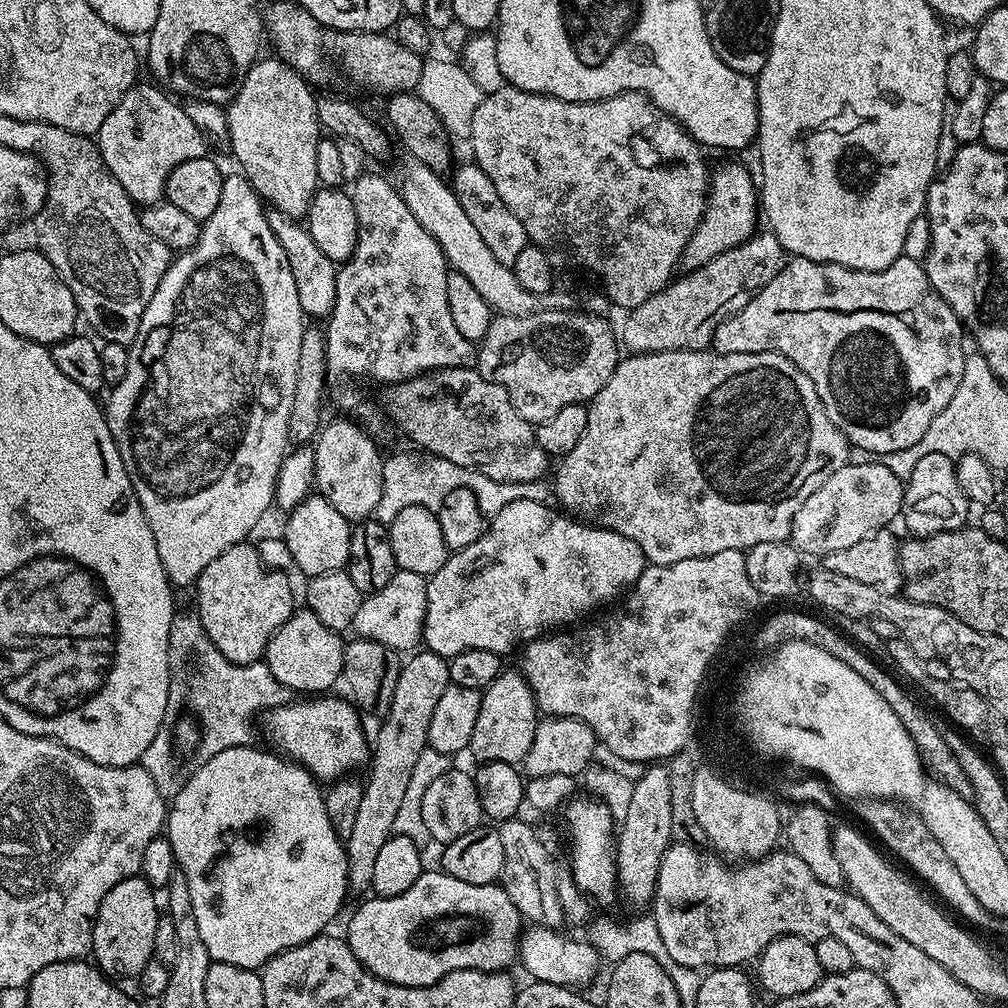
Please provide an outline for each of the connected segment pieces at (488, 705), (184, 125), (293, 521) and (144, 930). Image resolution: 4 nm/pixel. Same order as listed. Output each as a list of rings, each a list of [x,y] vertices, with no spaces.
[[[519,670],[501,671],[489,688],[483,689],[478,710],[478,722],[474,722],[474,734],[470,734],[467,751],[472,752],[476,762],[506,762],[517,766],[523,765],[530,754],[534,742],[538,709],[532,685],[528,677]]]
[[[140,82],[110,110],[106,122],[102,122],[98,147],[105,166],[118,178],[122,190],[137,205],[147,206],[165,199],[164,187],[174,166],[205,155],[206,141],[200,127],[188,116],[187,107],[179,108],[166,93]]]
[[[309,494],[298,507],[287,513],[288,525],[282,539],[288,544],[295,567],[305,572],[305,577],[339,572],[348,563],[353,525],[321,494]]]
[[[137,874],[118,882],[118,886],[114,886],[114,890],[110,890],[110,894],[106,894],[106,898],[102,898],[102,902],[98,906],[96,920],[92,923],[90,952],[93,957],[96,955],[95,967],[99,968],[105,976],[109,978],[132,976],[132,978],[136,978],[139,977],[140,971],[153,960],[154,934],[162,912],[161,909],[156,909],[156,896],[152,891],[154,891],[153,885],[143,875]]]

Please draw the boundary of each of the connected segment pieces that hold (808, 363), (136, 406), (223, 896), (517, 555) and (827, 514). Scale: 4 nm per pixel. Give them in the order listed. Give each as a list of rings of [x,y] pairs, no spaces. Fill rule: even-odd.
[[[902,254],[893,264],[886,266],[883,272],[867,272],[857,268],[847,268],[841,264],[823,264],[813,260],[792,258],[785,263],[782,271],[769,284],[765,284],[747,303],[748,305],[741,312],[734,313],[729,320],[724,318],[717,323],[714,337],[715,351],[726,354],[777,352],[790,362],[797,364],[814,382],[824,409],[830,414],[834,426],[838,426],[842,430],[842,434],[848,439],[852,448],[861,448],[882,458],[888,452],[906,450],[910,446],[914,446],[920,441],[922,434],[926,434],[930,422],[934,422],[936,415],[948,405],[950,398],[954,398],[954,394],[958,390],[958,382],[962,378],[966,355],[964,340],[960,335],[965,335],[966,328],[948,303],[936,293],[934,286],[928,281],[928,275],[924,272],[923,263],[919,260]]]
[[[243,174],[235,175],[225,175],[218,210],[214,210],[214,214],[210,214],[210,218],[203,221],[196,244],[188,251],[179,253],[166,270],[162,282],[158,282],[158,290],[154,290],[154,298],[150,298],[150,306],[146,306],[131,337],[132,349],[128,352],[124,377],[117,382],[116,389],[108,400],[108,408],[106,404],[112,437],[116,440],[124,458],[124,465],[128,468],[136,497],[150,522],[150,528],[154,530],[154,542],[158,542],[158,558],[162,558],[168,581],[177,589],[184,588],[187,584],[188,587],[195,585],[202,570],[206,570],[212,560],[228,548],[233,548],[235,544],[247,541],[252,527],[267,514],[268,507],[273,507],[276,479],[280,467],[284,465],[284,457],[290,451],[292,412],[296,409],[294,390],[300,377],[302,334],[306,327],[306,317],[302,302],[298,300],[298,289],[294,286],[294,274],[290,274],[286,254],[274,230],[270,230],[265,205],[252,189],[252,183]]]
[[[256,747],[227,748],[203,761],[205,764],[177,790],[176,797],[170,800],[170,807],[166,812],[166,838],[176,856],[179,871],[183,872],[190,886],[190,902],[194,902],[194,922],[198,922],[198,934],[202,934],[202,942],[206,942],[206,950],[213,961],[221,960],[234,966],[260,970],[280,952],[290,950],[321,935],[327,929],[324,927],[339,914],[344,899],[350,896],[350,889],[348,850],[341,833],[337,832],[336,827],[330,822],[330,814],[324,801],[325,793],[316,777],[295,760],[285,759],[275,751],[263,752]]]
[[[512,499],[504,505],[500,513],[491,517],[490,523],[485,527],[482,538],[478,538],[478,542],[453,551],[445,564],[430,577],[428,580],[428,605],[426,606],[424,635],[422,637],[427,651],[436,652],[439,656],[445,658],[462,654],[462,650],[490,650],[491,652],[507,654],[511,650],[512,644],[520,646],[525,642],[538,640],[553,630],[563,629],[565,626],[584,618],[579,618],[579,616],[594,611],[599,604],[610,603],[619,592],[621,594],[627,593],[641,574],[644,573],[646,567],[644,551],[630,538],[612,532],[609,528],[598,528],[587,522],[581,522],[579,519],[569,518],[567,515],[564,515],[565,517],[559,516],[558,513],[551,512],[546,505],[548,504],[539,500]]]
[[[883,461],[844,464],[798,510],[792,523],[791,541],[801,555],[817,558],[854,546],[864,538],[889,527],[888,524],[901,515],[905,487],[905,483]]]

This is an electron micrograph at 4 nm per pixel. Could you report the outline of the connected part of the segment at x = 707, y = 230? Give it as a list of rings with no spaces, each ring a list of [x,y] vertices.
[[[740,164],[715,165],[710,176],[710,199],[704,209],[704,219],[690,238],[686,253],[687,263],[699,266],[710,262],[710,258],[718,258],[726,250],[736,248],[754,235],[756,228],[756,212],[758,216],[758,184]]]

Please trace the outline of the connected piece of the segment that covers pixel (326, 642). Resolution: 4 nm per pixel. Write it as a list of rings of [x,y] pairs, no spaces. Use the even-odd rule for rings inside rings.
[[[293,611],[292,617],[272,636],[266,653],[270,674],[281,689],[293,688],[300,694],[324,694],[341,679],[344,671],[344,645],[341,633],[330,630],[313,612]]]

